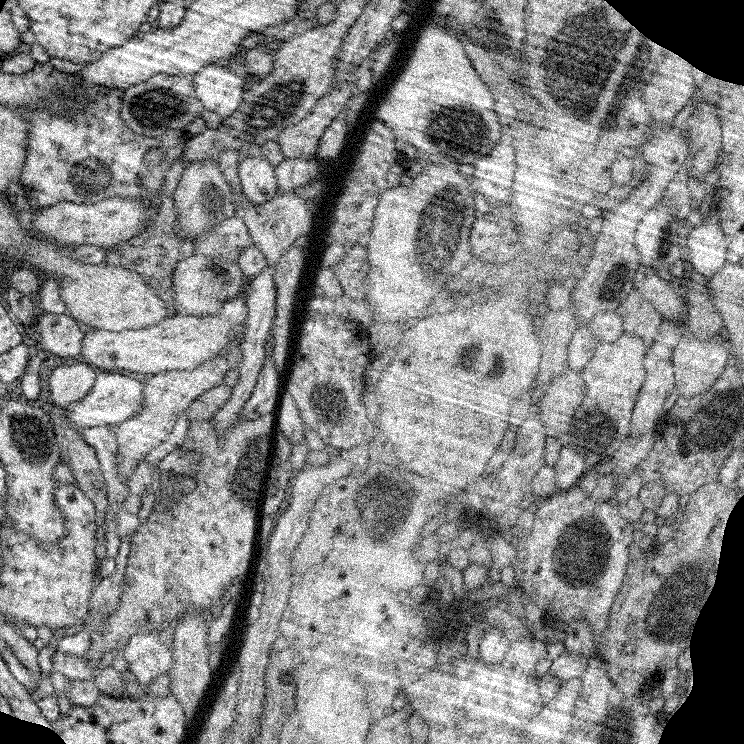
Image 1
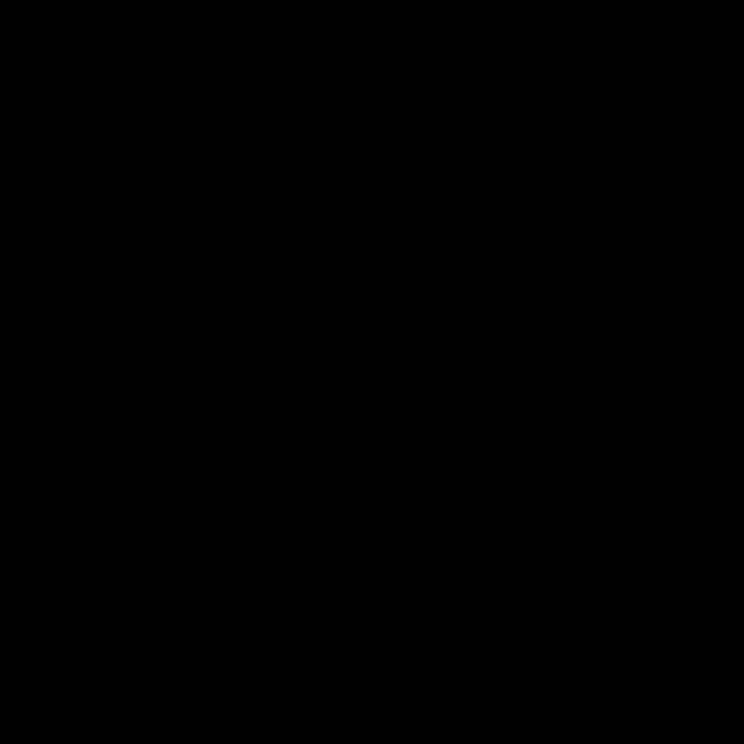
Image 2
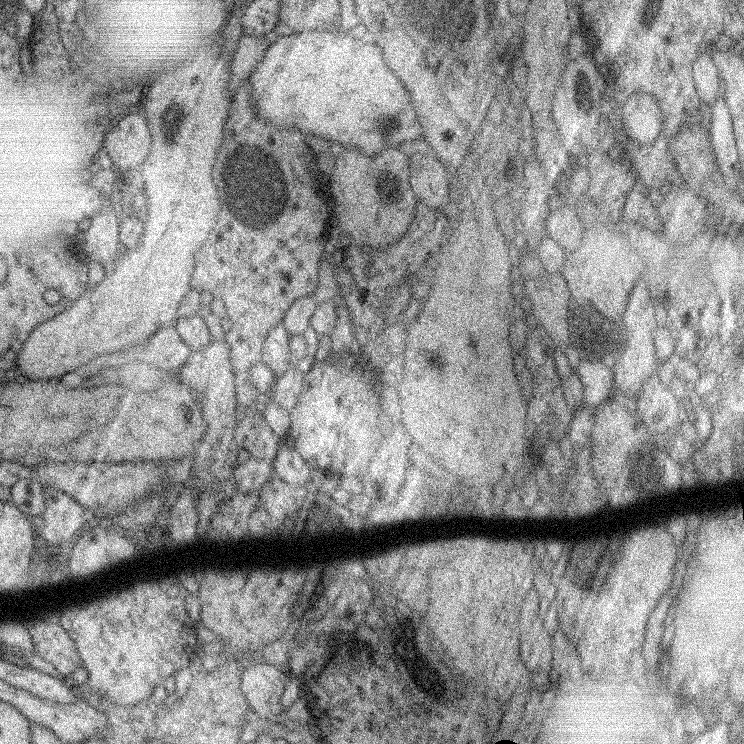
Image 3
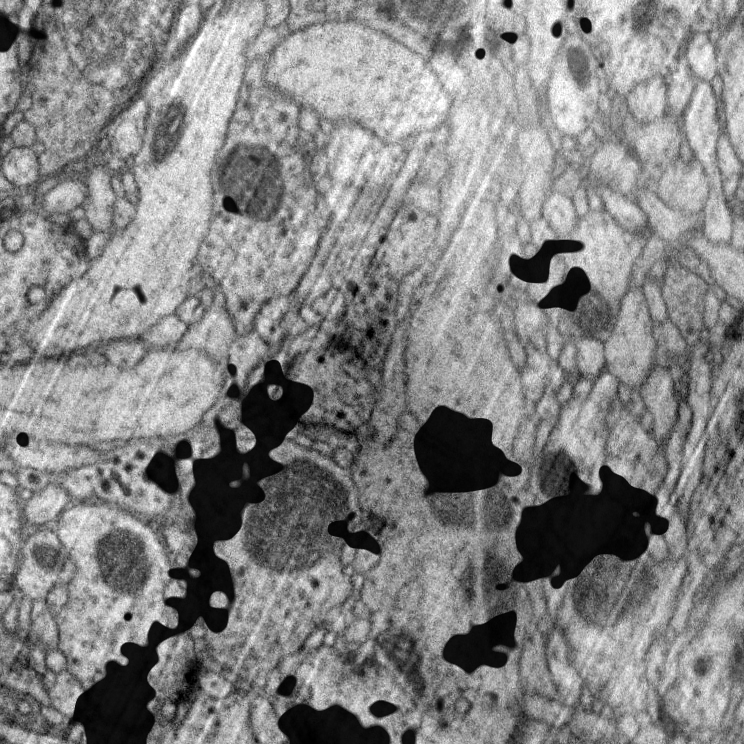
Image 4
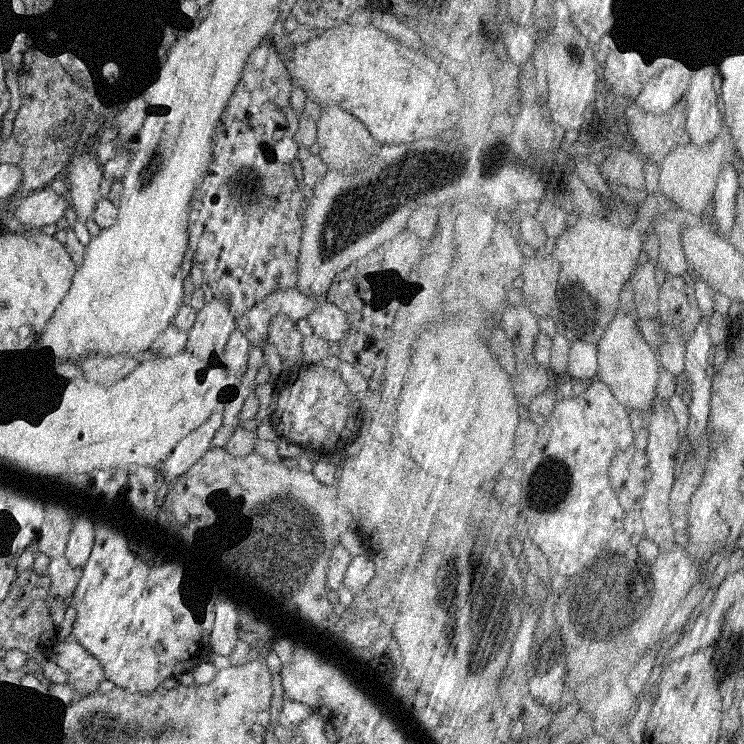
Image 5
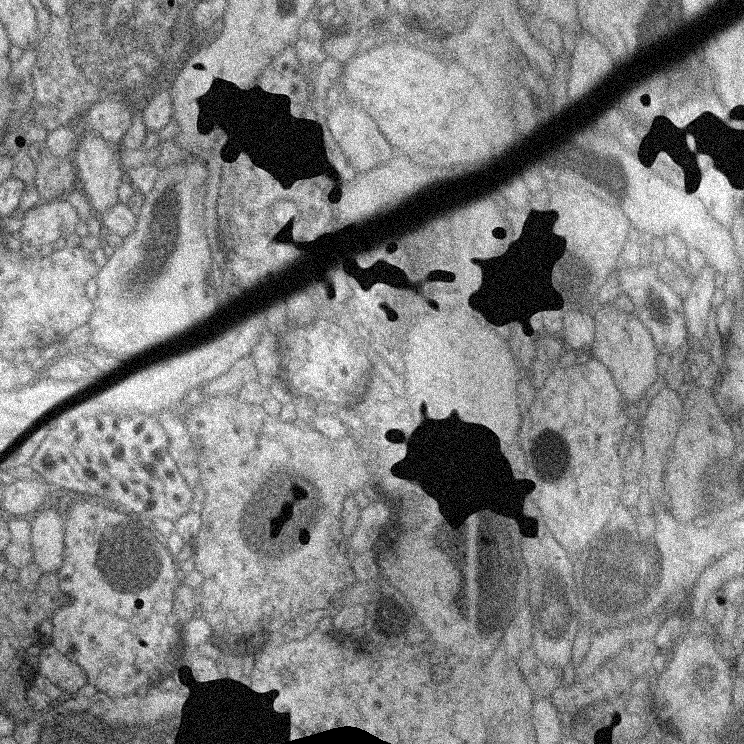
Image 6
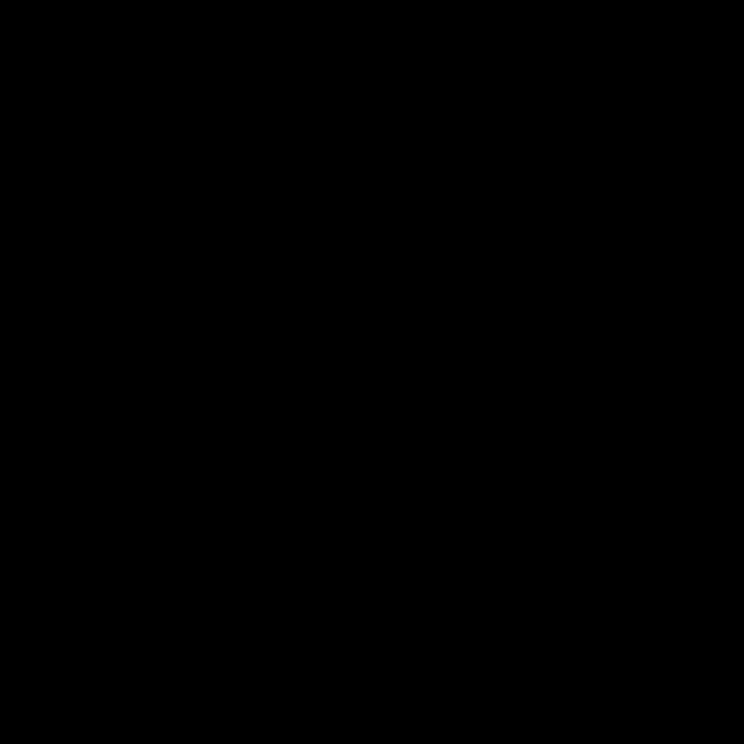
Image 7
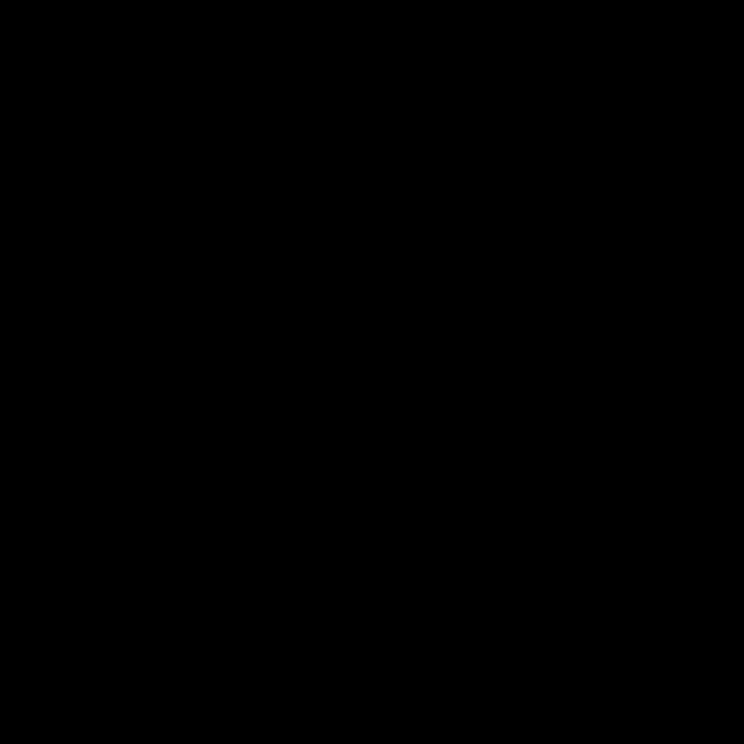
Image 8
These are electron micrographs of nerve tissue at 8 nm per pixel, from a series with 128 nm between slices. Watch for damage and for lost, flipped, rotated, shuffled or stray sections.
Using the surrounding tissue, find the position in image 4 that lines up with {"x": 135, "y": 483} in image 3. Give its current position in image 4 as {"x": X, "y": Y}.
{"x": 130, "y": 458}

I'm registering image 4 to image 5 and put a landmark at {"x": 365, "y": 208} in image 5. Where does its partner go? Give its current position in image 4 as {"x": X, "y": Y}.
{"x": 372, "y": 198}

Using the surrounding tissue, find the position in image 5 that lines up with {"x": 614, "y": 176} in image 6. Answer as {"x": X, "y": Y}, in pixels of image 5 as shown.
{"x": 626, "y": 206}

